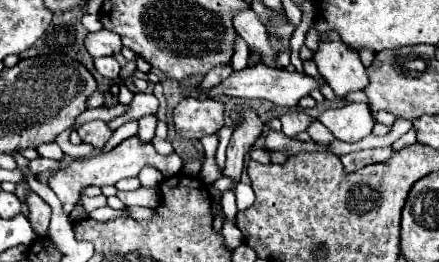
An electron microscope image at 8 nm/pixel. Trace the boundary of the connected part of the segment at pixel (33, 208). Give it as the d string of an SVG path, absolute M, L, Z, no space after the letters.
M28 192L24 198L24 204L28 208L28 220L32 224L32 228L36 230L36 234L46 236L48 234L48 224L50 224L50 206L36 196L34 192Z

